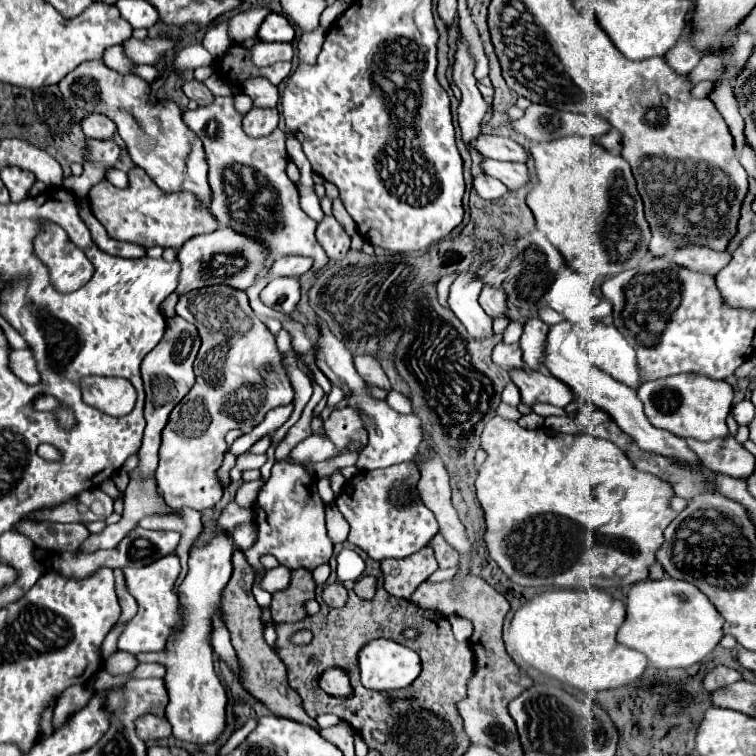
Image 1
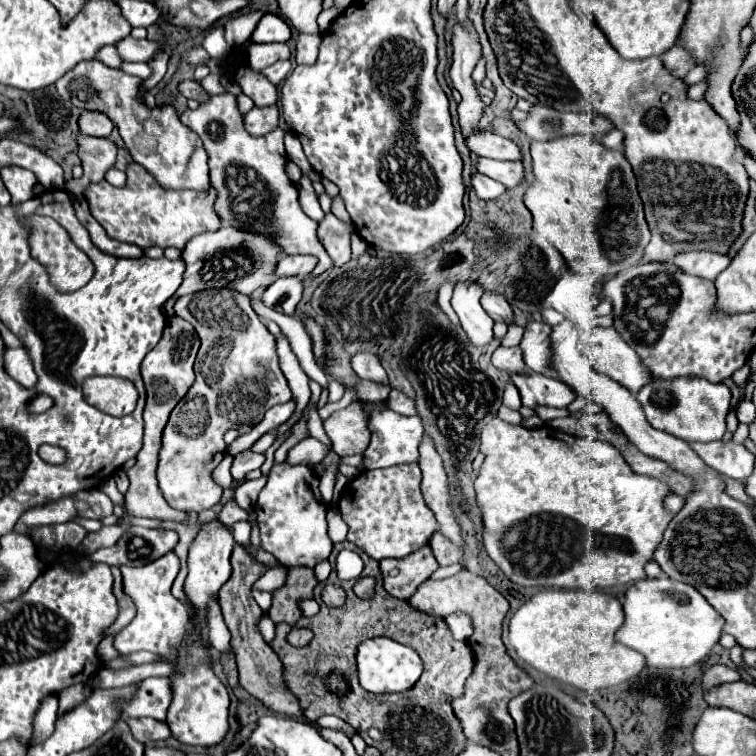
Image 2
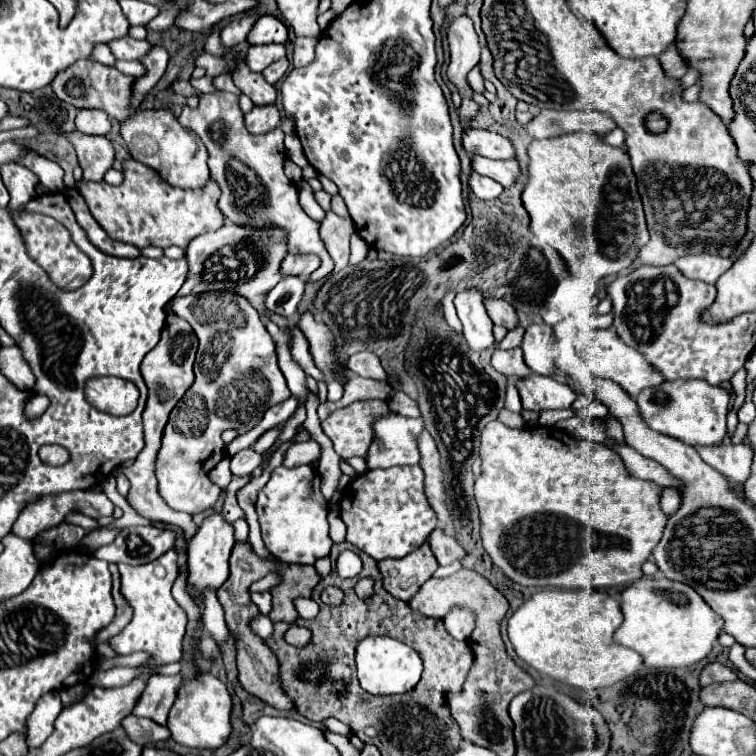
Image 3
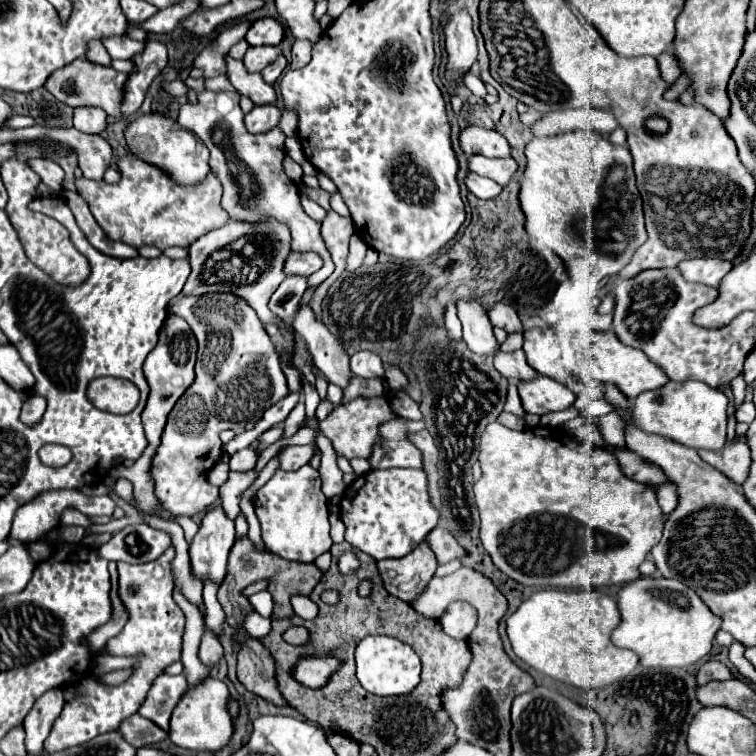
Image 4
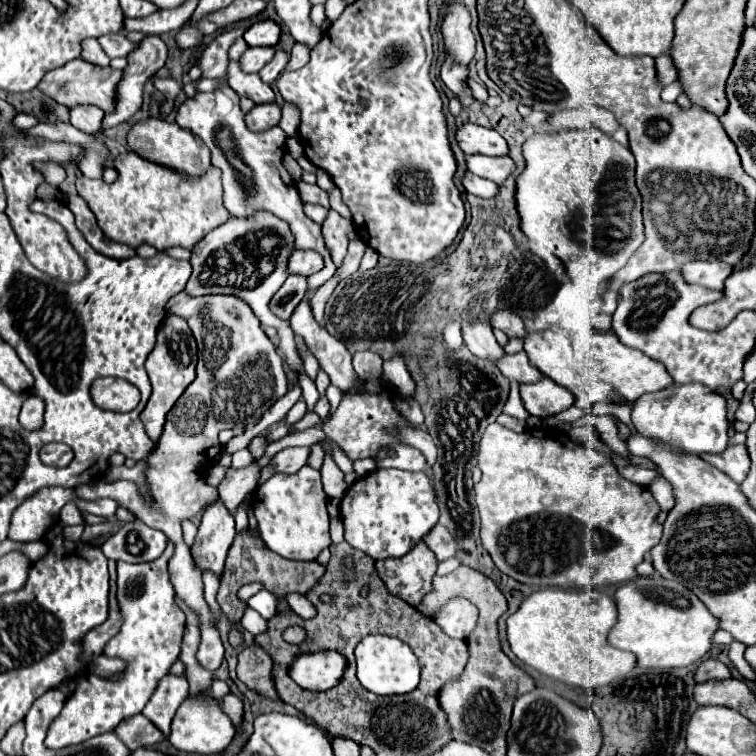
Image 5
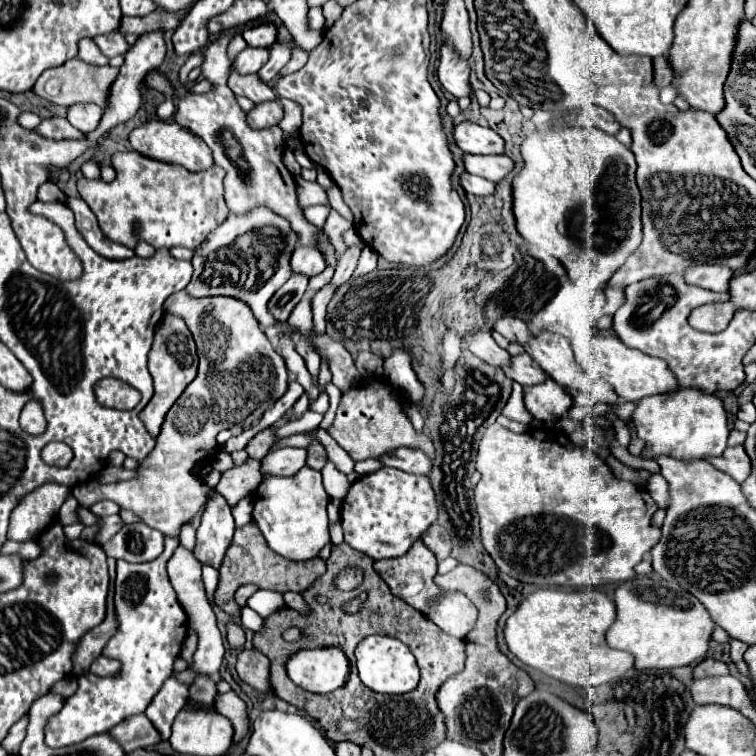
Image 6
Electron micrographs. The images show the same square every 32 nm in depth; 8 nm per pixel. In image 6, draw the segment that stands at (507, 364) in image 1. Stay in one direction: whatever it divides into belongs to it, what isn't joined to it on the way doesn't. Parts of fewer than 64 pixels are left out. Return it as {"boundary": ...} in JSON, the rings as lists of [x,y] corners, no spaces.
{"boundary":[[[522,352],[518,356],[512,356],[510,358],[510,364],[504,366],[502,370],[504,370],[504,374],[508,378],[512,378],[514,382],[518,382],[522,386],[540,384],[540,382],[544,382],[548,378],[546,372],[538,364],[534,364],[532,358],[526,352]]]}

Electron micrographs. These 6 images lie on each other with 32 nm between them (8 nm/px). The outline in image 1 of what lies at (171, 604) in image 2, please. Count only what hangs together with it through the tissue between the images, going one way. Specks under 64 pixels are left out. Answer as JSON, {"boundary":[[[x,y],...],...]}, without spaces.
{"boundary":[[[164,556],[156,564],[136,568],[136,572],[124,572],[126,584],[138,602],[138,614],[128,622],[126,630],[118,640],[118,650],[126,652],[158,652],[164,650],[166,638],[180,624],[178,596],[174,594],[174,584],[180,574],[180,560],[176,556]]]}

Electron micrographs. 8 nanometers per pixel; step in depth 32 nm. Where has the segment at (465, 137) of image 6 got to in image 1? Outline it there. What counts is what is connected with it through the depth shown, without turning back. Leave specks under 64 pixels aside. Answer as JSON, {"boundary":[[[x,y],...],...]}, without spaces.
{"boundary":[[[486,134],[476,144],[472,144],[472,148],[480,150],[480,154],[484,154],[486,158],[494,158],[494,160],[506,160],[506,162],[526,162],[528,160],[526,148],[518,144],[516,140],[504,138],[504,136]]]}

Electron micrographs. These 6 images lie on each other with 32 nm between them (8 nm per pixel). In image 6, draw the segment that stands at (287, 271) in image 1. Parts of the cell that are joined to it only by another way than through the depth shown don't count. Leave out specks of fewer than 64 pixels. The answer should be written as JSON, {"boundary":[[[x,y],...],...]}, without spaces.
{"boundary":[[[296,248],[292,258],[290,258],[290,268],[296,274],[304,276],[314,276],[322,272],[322,254],[318,250],[310,248]]]}

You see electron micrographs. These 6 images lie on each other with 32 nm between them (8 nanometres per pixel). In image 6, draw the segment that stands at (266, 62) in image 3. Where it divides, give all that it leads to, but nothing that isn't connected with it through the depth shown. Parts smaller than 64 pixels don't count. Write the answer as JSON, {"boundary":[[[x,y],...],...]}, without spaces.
{"boundary":[[[246,48],[238,54],[234,60],[234,66],[240,74],[252,74],[258,72],[270,58],[270,48]]]}

